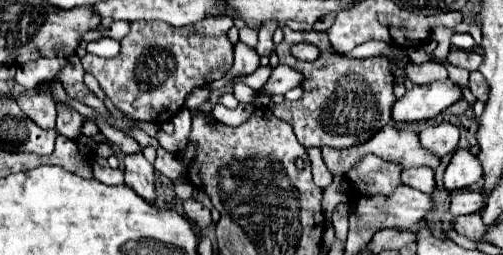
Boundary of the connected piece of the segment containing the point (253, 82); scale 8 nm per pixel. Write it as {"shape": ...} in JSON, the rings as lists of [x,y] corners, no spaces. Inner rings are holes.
{"shape":[[[265,65],[265,67],[259,67],[259,69],[257,69],[253,75],[249,75],[247,79],[239,79],[239,83],[245,83],[245,85],[253,87],[255,91],[259,91],[259,89],[267,83],[269,75],[271,75],[271,65]]]}

